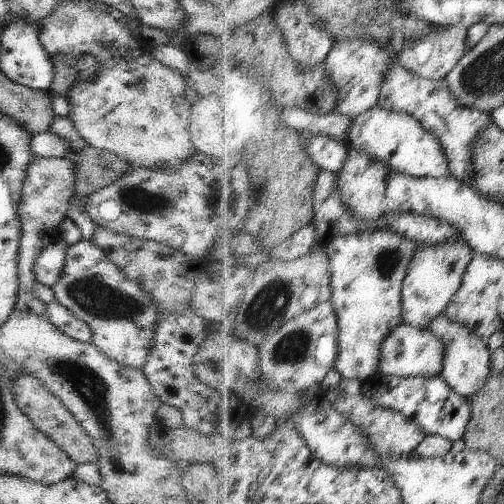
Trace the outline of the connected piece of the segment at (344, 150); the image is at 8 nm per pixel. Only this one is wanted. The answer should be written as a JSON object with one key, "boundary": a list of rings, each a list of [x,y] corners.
{"boundary":[[[314,136],[308,137],[308,155],[318,163],[321,168],[334,173],[342,172],[348,158],[350,158],[351,147],[347,142],[340,142],[331,136]]]}

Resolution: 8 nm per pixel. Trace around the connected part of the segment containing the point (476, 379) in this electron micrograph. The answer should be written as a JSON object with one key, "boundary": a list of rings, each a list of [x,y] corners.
{"boundary":[[[446,313],[440,314],[438,318],[432,320],[430,329],[440,338],[444,338],[446,346],[448,346],[448,354],[446,354],[446,366],[442,376],[450,383],[456,392],[462,396],[470,398],[476,392],[480,392],[480,388],[484,388],[484,384],[488,384],[490,378],[490,365],[488,362],[488,348],[482,342],[482,338],[478,338],[476,334],[468,332],[466,324],[454,322],[452,318],[448,318]]]}

